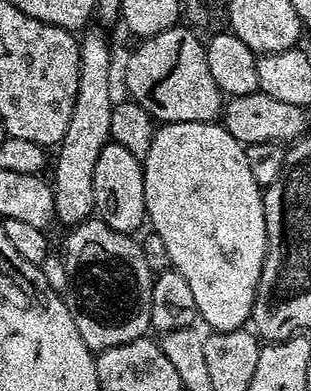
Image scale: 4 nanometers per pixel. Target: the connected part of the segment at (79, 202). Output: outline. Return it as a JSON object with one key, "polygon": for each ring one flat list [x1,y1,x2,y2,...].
{"polygon":[[88,28,78,38,79,43,79,86,77,99,73,103,73,115,69,118,69,128,59,140,57,152,53,157,55,181,53,180,53,203,56,222,74,227,88,220,95,213,93,199,93,170,97,168,97,159,101,151,111,141,109,119,113,119,111,110,111,45,99,29]]}

